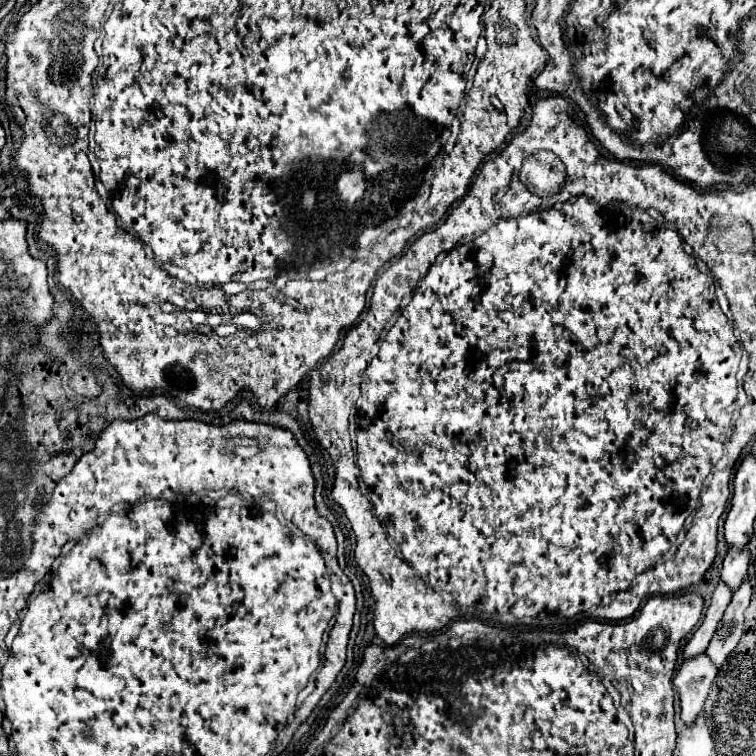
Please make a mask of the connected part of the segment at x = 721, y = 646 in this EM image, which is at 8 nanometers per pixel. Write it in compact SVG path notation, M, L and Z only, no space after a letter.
M745 580L733 594L733 600L729 604L729 608L725 610L725 616L721 620L721 624L717 626L715 636L709 642L707 648L707 656L715 662L715 666L723 666L727 656L733 652L733 648L737 646L741 634L743 634L743 612L747 610L749 602L751 602L751 582Z

